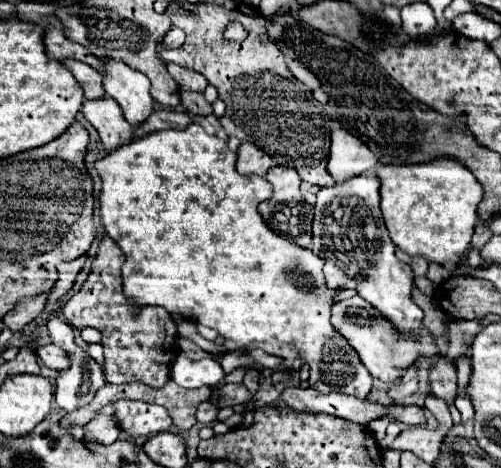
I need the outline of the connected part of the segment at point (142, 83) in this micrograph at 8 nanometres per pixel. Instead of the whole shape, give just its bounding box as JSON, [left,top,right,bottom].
[105,62,153,126]

